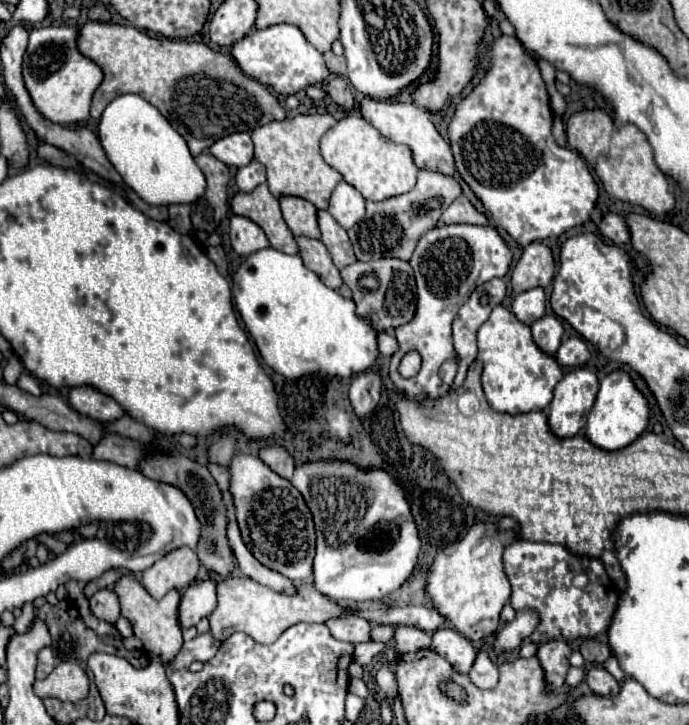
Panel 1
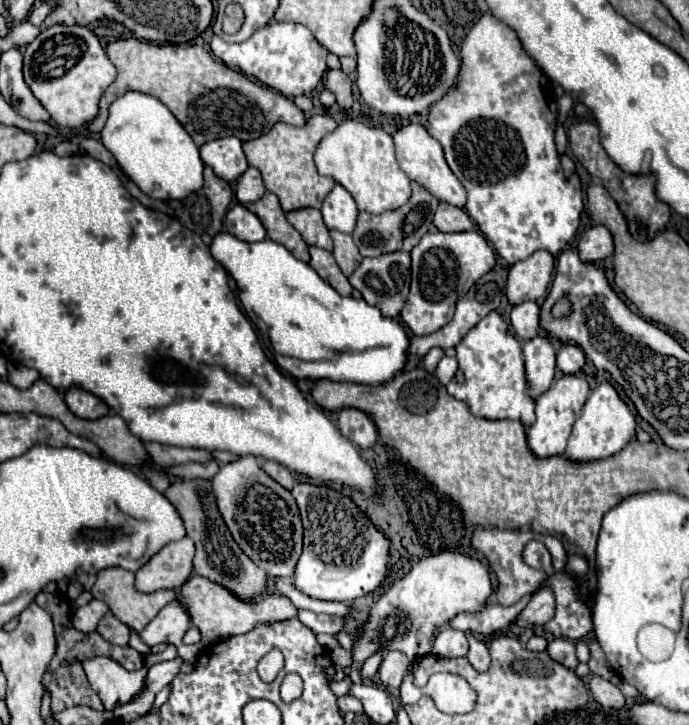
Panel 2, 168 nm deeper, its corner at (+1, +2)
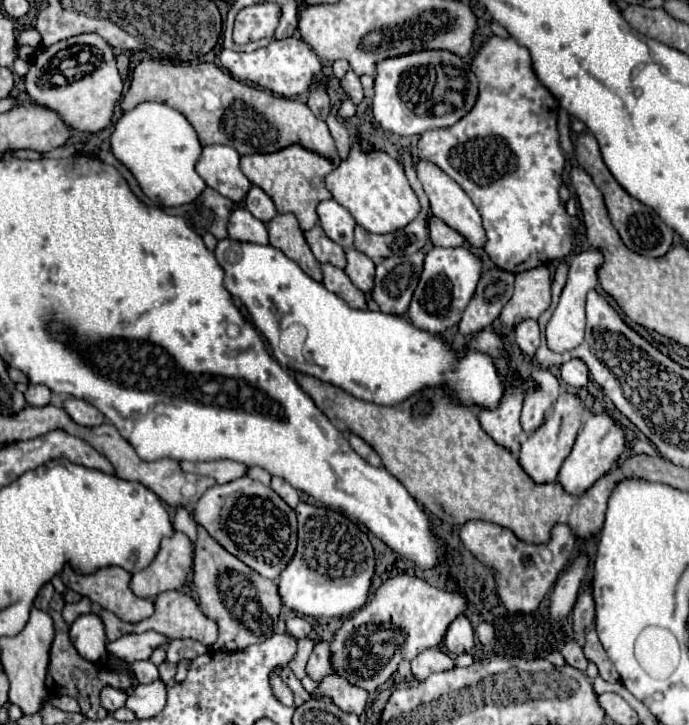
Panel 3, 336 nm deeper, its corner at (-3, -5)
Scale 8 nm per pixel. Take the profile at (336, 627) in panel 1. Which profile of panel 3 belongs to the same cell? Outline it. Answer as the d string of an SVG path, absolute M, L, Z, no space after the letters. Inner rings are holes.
M293 617L293 619L287 619L285 631L295 639L305 639L311 633L311 625L303 617Z

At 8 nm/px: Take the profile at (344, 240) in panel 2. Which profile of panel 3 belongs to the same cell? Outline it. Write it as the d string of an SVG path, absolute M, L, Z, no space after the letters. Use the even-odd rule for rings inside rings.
M347 249L345 273L357 289L361 289L363 293L371 291L373 279L375 279L375 263L367 259L367 255L359 253L357 249Z

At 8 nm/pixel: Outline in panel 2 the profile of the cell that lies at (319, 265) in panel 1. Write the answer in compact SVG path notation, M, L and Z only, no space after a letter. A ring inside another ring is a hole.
M309 246L309 254L311 254L311 262L309 266L325 280L329 282L341 296L349 296L351 294L351 284L349 280L343 276L343 272L339 270L335 258L331 252L323 250L323 248L315 248L315 246Z

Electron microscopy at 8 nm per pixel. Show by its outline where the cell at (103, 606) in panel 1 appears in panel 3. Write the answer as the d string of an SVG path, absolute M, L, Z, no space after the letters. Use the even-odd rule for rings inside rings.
M87 613L75 619L69 637L79 655L83 655L83 659L91 659L91 663L101 663L107 659L105 629L99 615Z

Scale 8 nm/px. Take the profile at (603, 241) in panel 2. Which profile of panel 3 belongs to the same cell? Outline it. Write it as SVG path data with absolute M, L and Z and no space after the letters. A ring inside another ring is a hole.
M589 249L583 251L579 255L573 257L571 265L569 265L569 275L567 275L567 283L563 287L559 305L551 317L551 321L547 323L547 345L551 351L563 353L563 351L571 351L577 345L583 343L583 333L585 333L585 295L597 287L597 267L601 265L603 257L599 251Z

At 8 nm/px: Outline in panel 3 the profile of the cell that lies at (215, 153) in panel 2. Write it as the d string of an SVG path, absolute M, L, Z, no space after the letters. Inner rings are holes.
M207 145L197 163L203 181L223 197L239 203L251 189L249 179L239 169L239 153L227 145Z

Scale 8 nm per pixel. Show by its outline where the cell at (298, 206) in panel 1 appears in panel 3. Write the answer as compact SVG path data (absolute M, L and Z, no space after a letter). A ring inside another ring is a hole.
M315 225L313 229L309 229L305 233L305 239L307 239L307 243L309 243L309 247L311 247L311 251L313 251L313 255L315 255L315 259L319 263L331 263L331 265L335 265L339 269L345 269L345 265L347 265L345 249L339 247L337 243L333 243L323 233L323 229L319 225Z

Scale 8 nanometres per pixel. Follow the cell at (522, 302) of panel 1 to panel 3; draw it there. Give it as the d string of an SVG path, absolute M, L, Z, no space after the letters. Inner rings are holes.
M533 319L521 321L515 327L515 341L525 355L533 357L537 347L539 347L539 325L537 325L537 321L533 321Z

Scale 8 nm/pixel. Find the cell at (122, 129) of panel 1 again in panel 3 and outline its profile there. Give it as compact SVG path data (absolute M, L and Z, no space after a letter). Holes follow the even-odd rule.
M141 103L133 111L123 113L121 119L115 123L115 131L111 135L111 151L135 175L143 193L161 209L187 205L197 199L199 193L205 189L205 181L195 171L195 163L201 155L201 143L197 139L197 133L177 109L165 103Z

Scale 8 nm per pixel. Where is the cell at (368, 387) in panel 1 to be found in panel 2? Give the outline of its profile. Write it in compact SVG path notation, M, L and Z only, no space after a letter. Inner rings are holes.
M343 408L339 412L339 430L361 448L369 448L377 440L377 426L373 418L359 408Z

